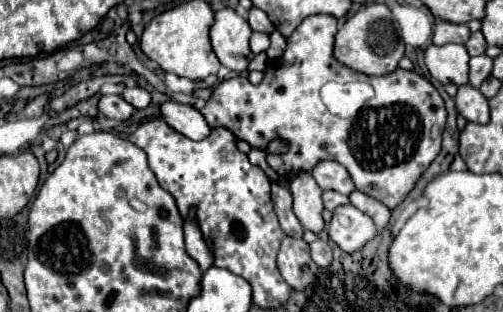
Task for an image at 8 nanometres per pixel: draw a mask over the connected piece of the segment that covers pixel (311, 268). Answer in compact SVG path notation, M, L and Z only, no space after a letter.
M283 239L277 255L277 267L285 283L295 291L305 291L317 279L317 265L311 261L309 245L303 239Z

